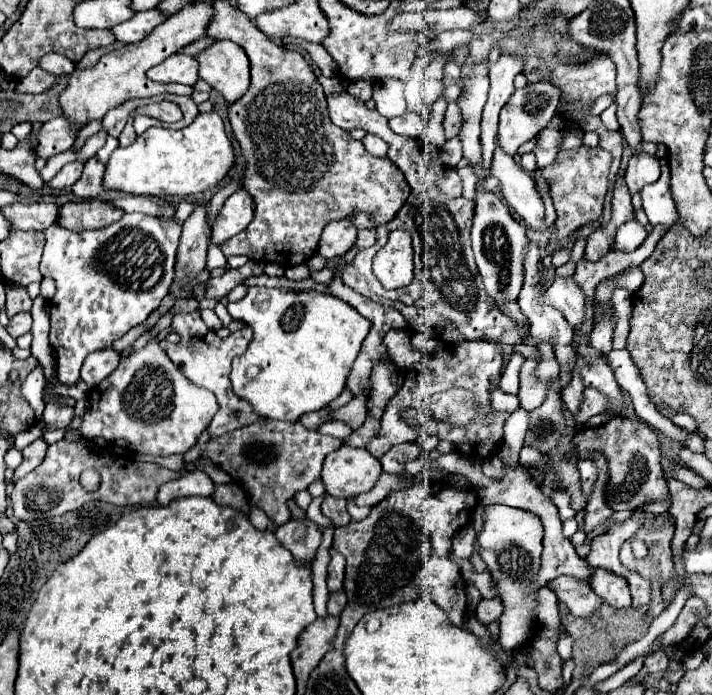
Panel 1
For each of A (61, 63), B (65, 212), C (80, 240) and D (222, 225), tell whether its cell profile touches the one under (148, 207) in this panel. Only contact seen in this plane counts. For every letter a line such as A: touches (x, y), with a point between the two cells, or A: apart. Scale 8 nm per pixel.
A: apart
B: touches (116, 206)
C: touches (141, 212)
D: apart

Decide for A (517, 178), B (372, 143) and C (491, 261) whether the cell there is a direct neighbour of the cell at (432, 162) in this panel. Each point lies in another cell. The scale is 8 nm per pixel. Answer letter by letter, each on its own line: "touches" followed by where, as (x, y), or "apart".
A: apart
B: touches (380, 139)
C: touches (476, 264)

